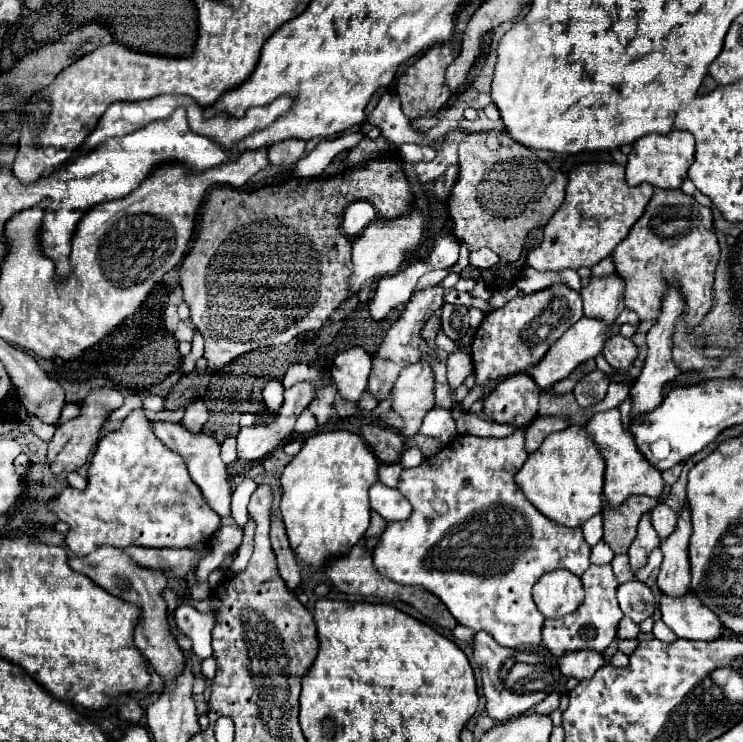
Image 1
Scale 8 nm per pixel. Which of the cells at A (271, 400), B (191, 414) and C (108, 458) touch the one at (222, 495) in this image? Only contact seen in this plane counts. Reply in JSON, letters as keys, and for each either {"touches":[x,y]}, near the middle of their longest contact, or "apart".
{"A":"apart","B":{"touches":[189,430]},"C":{"touches":[187,470]}}

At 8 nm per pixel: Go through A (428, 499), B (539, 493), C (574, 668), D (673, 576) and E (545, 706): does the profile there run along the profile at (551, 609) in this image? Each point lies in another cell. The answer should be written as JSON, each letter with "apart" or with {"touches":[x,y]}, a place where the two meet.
{"A":{"touches":[539,578]},"B":"apart","C":"apart","D":"apart","E":"apart"}

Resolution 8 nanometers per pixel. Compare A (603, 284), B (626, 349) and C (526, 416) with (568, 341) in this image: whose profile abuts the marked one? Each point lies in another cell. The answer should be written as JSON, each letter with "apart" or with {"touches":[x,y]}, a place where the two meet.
{"A":{"touches":[597,319]},"B":{"touches":[603,344]},"C":{"touches":[532,380]}}

